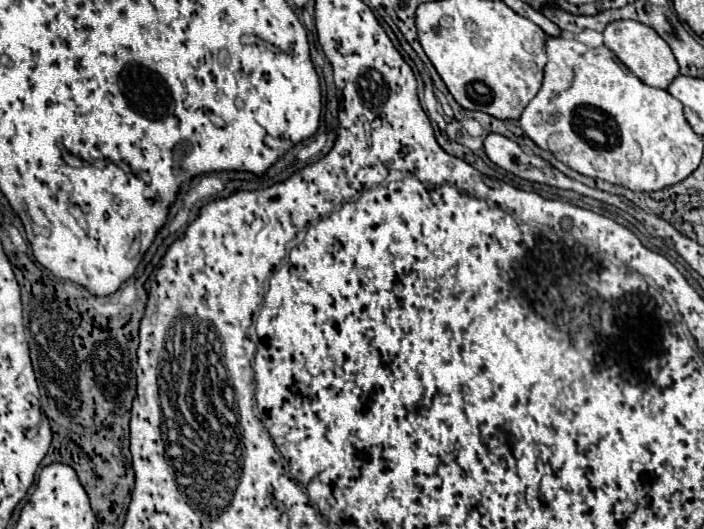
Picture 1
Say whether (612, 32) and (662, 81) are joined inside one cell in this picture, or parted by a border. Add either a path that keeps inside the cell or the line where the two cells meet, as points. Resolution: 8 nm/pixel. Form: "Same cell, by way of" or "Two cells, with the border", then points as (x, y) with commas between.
Same cell, by way of (638, 52)

